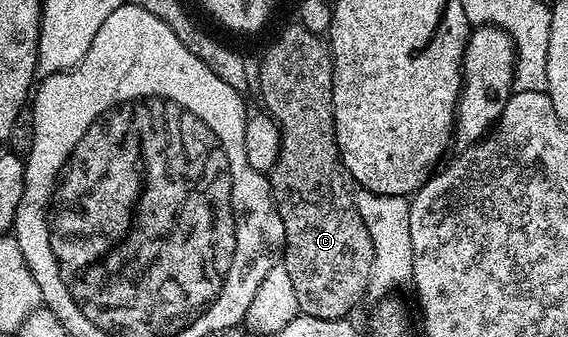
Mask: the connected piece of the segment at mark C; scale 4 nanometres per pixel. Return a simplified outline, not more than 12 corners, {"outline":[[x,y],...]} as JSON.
{"outline":[[287,26],[259,61],[291,297],[340,321],[373,244],[337,150],[333,53]]}

